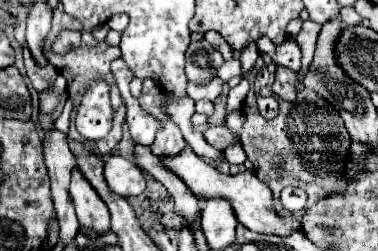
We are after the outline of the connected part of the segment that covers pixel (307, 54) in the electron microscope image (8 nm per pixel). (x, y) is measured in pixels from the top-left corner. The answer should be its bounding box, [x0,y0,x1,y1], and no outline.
[295,20,321,92]

